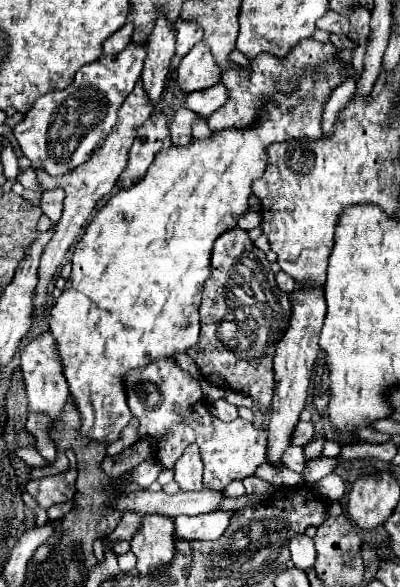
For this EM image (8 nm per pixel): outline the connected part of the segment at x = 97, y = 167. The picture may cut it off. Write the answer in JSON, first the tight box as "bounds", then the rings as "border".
{"bounds":[34,81,154,321],"border":[[[142,81],[136,83],[136,89],[126,97],[124,105],[120,107],[118,113],[118,121],[112,127],[112,133],[104,139],[104,143],[90,155],[90,159],[80,165],[78,169],[72,169],[72,173],[60,175],[60,177],[48,177],[46,171],[38,173],[38,183],[42,189],[52,189],[52,187],[64,187],[66,191],[66,199],[64,199],[64,213],[60,223],[56,225],[56,231],[50,239],[50,243],[46,245],[44,253],[42,253],[42,261],[40,261],[40,281],[38,281],[38,289],[36,289],[36,299],[34,299],[34,321],[42,321],[44,317],[44,305],[46,305],[46,293],[48,293],[48,285],[52,281],[52,277],[58,273],[58,267],[62,265],[62,261],[66,259],[68,249],[72,247],[72,243],[80,237],[88,217],[92,215],[92,211],[96,209],[96,203],[114,189],[120,173],[126,169],[128,163],[128,151],[132,147],[132,141],[136,139],[136,129],[152,115],[154,105],[148,99],[148,93],[144,91]]]}

